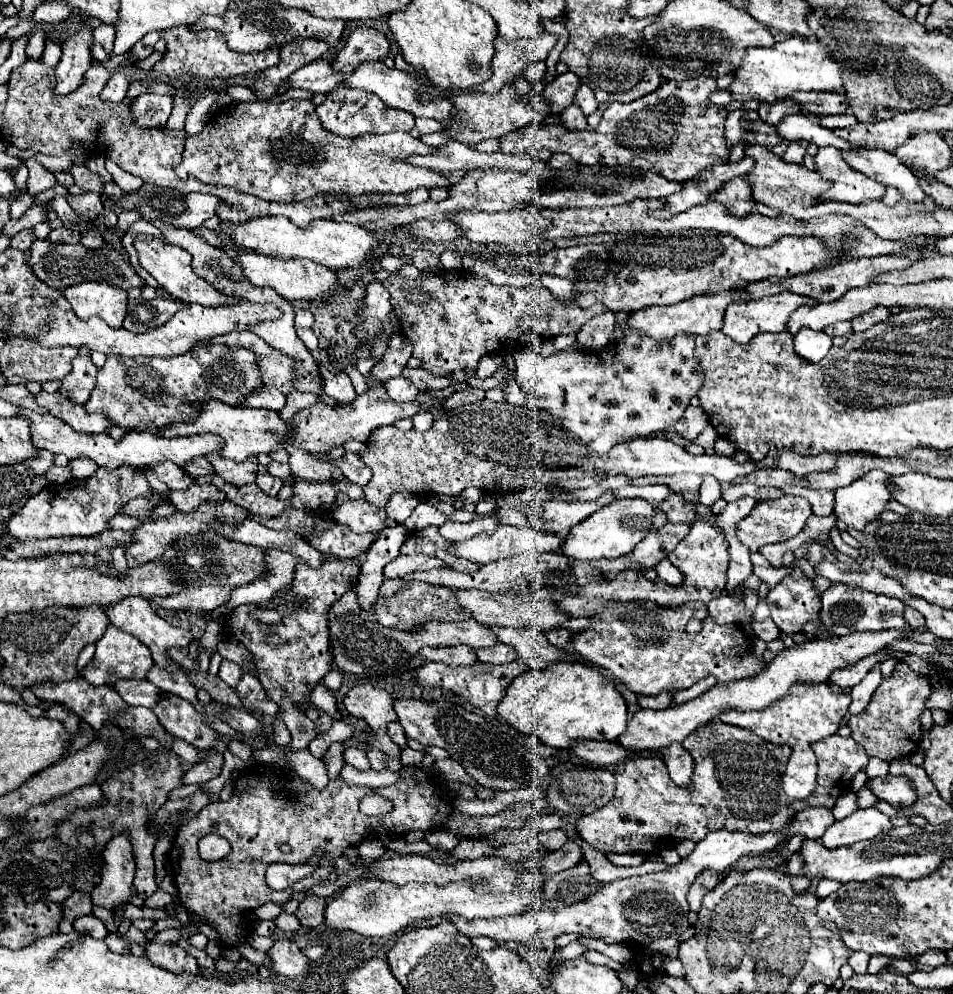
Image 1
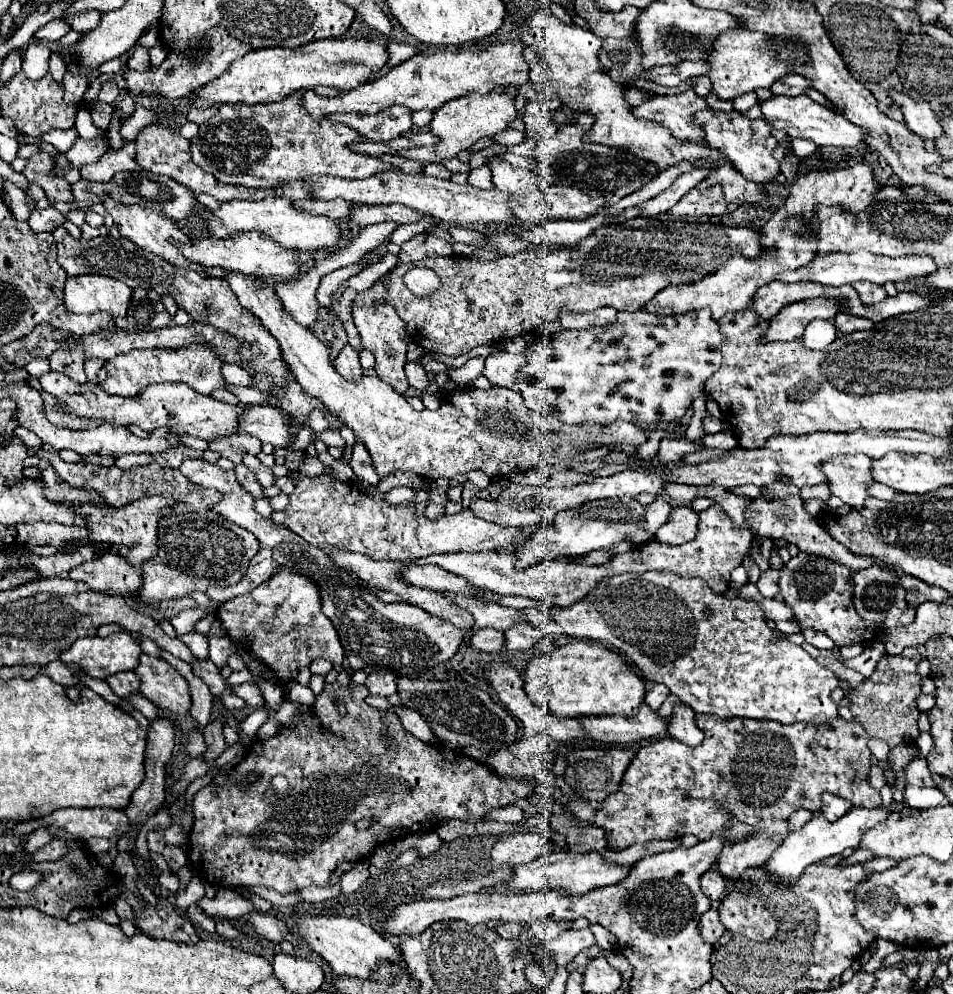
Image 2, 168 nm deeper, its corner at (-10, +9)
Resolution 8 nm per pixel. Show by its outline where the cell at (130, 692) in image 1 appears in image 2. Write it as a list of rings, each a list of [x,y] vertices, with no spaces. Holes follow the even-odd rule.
[[[133,671],[115,673],[107,679],[107,683],[119,697],[131,697],[135,693],[141,693],[141,679]]]

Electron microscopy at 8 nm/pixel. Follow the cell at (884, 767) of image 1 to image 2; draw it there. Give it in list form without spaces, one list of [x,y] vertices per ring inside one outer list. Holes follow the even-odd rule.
[[[869,739],[869,749],[879,761],[885,761],[887,755],[889,755],[889,747],[883,741],[877,741],[877,739]]]

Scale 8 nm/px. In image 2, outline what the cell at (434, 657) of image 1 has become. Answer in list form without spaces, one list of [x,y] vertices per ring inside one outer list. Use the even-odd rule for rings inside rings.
[[[479,629],[469,639],[469,645],[481,653],[497,653],[503,647],[503,643],[505,643],[503,633],[495,629]]]

